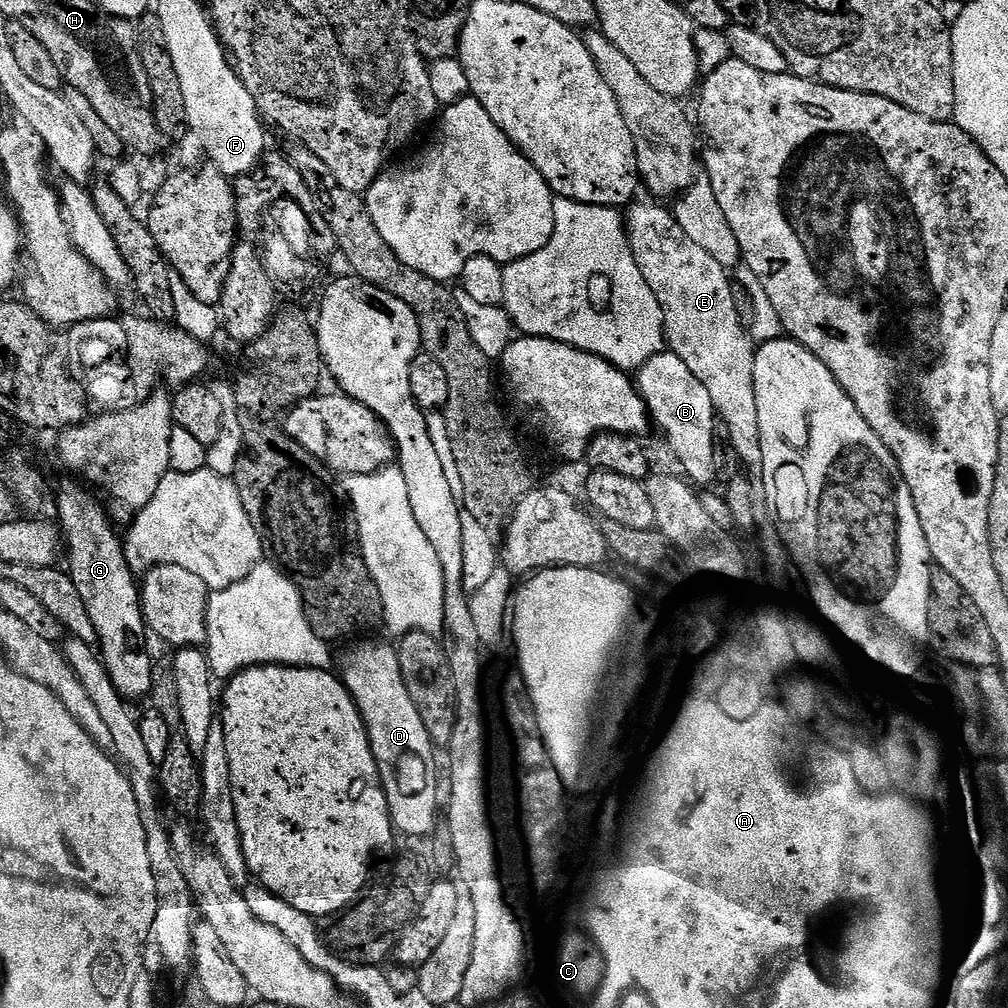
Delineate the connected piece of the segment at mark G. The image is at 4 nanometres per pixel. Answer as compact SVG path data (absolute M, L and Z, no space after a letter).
M64 484L56 500L56 512L60 515L58 527L66 545L66 556L68 552L66 571L72 577L74 586L78 586L82 602L86 602L86 614L90 614L90 622L96 631L98 655L104 661L110 682L118 694L129 701L139 696L147 697L152 690L154 659L144 649L143 633L146 627L141 608L141 589L137 577L128 566L121 537L116 537L117 529L105 505L99 504L87 492L89 489L84 488Z

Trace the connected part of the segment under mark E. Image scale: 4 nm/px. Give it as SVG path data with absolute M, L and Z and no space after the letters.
M633 203L627 209L626 231L628 241L632 243L634 258L637 259L646 282L664 309L664 339L667 347L678 358L682 358L682 362L690 366L698 382L702 382L702 386L710 390L712 407L716 409L719 419L724 420L729 427L741 465L745 469L763 469L762 438L758 426L758 398L754 382L757 345L749 335L749 329L738 318L734 296L731 294L733 277L729 269L723 268L714 258L710 258L710 254L706 254L706 250L702 250L702 246L698 246L698 242L694 242L694 238L690 238L690 234L682 230L682 226L678 226L675 215L669 209L667 212L656 204L640 203Z

